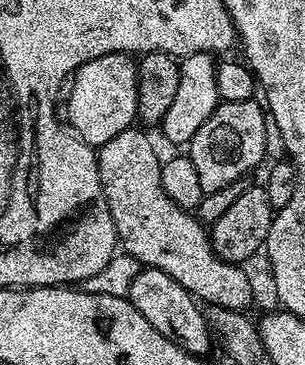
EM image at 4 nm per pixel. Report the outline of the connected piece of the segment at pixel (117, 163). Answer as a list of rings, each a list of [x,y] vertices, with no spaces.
[[[135,126],[127,127],[122,133],[118,133],[118,137],[110,137],[110,141],[106,141],[106,145],[96,151],[100,184],[104,190],[106,205],[110,209],[110,217],[114,221],[119,246],[144,267],[170,273],[170,277],[174,277],[174,281],[178,281],[178,285],[182,285],[182,289],[186,289],[201,304],[247,312],[252,303],[252,283],[244,272],[245,268],[216,258],[205,224],[191,210],[180,208],[167,196],[162,187],[162,159],[156,156],[155,145],[136,130]]]

